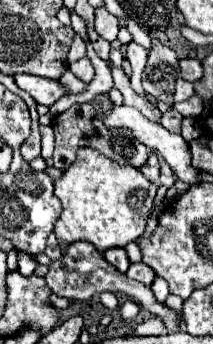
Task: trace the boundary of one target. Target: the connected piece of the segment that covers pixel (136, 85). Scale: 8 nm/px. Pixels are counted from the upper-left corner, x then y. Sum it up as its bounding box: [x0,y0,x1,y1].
[126,41,148,97]

